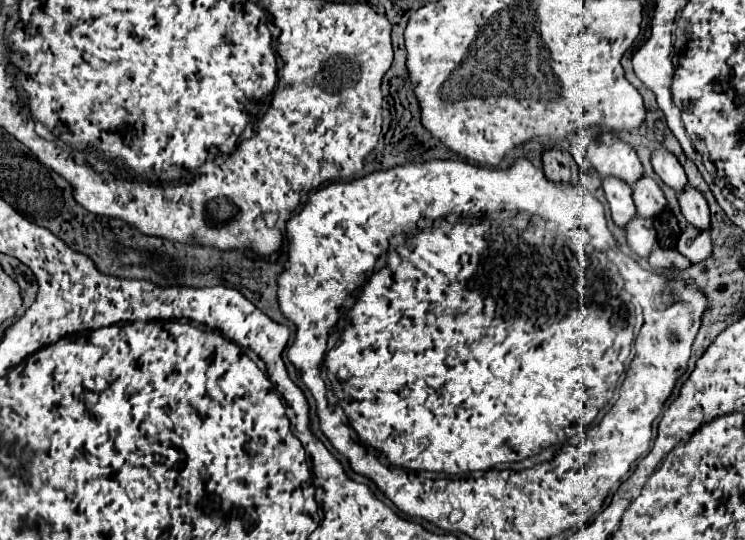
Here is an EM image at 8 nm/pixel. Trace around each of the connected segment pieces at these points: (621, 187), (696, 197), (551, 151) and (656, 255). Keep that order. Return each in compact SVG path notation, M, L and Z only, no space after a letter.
M605 176L603 178L603 190L607 196L607 202L611 206L611 214L617 226L627 226L627 222L635 214L633 198L631 198L631 186L627 182L621 182L621 178L615 176Z
M687 184L685 190L677 194L677 198L679 198L681 212L687 218L687 222L697 228L709 230L709 206L707 206L707 200L701 194L701 190Z
M545 148L543 152L543 170L549 180L555 182L577 182L579 168L575 158L569 152L557 148Z
M655 246L649 254L649 264L657 270L667 270L667 268L679 268L679 270L685 270L689 268L689 260L679 254L675 248L661 248L661 246Z

